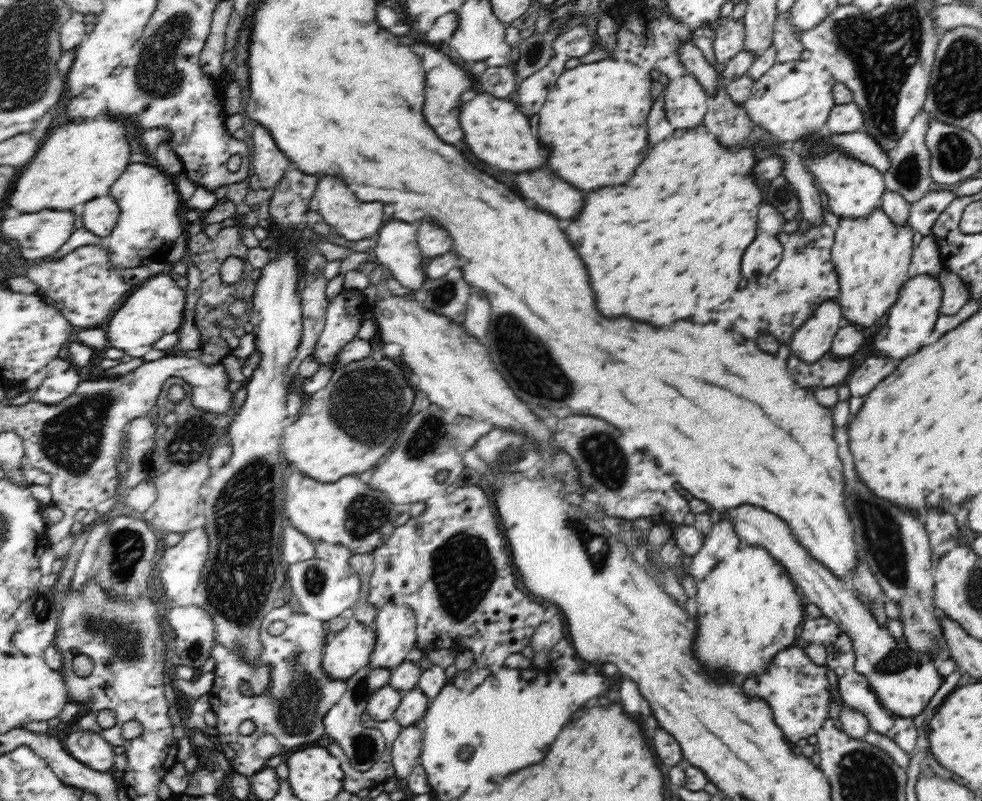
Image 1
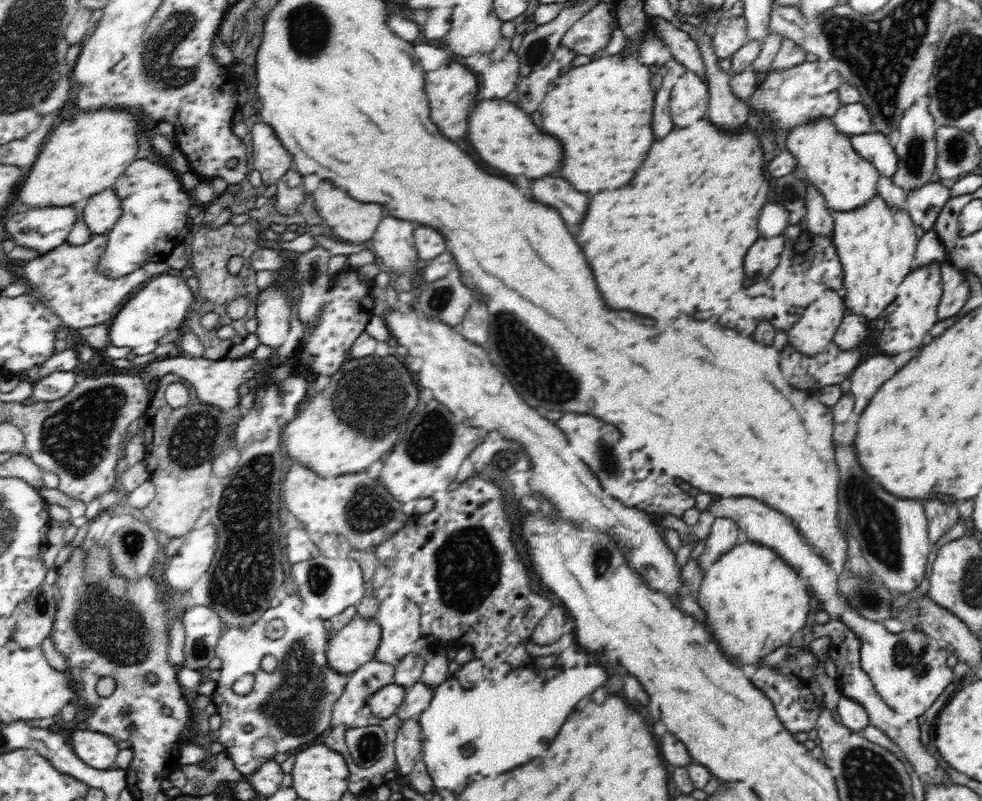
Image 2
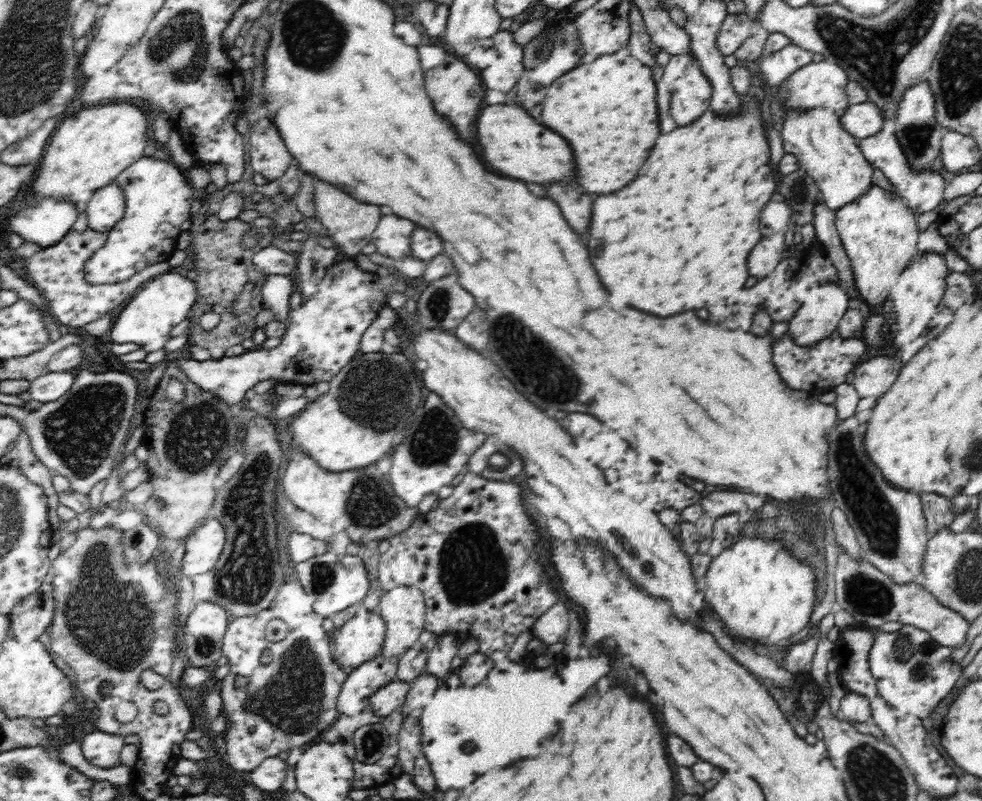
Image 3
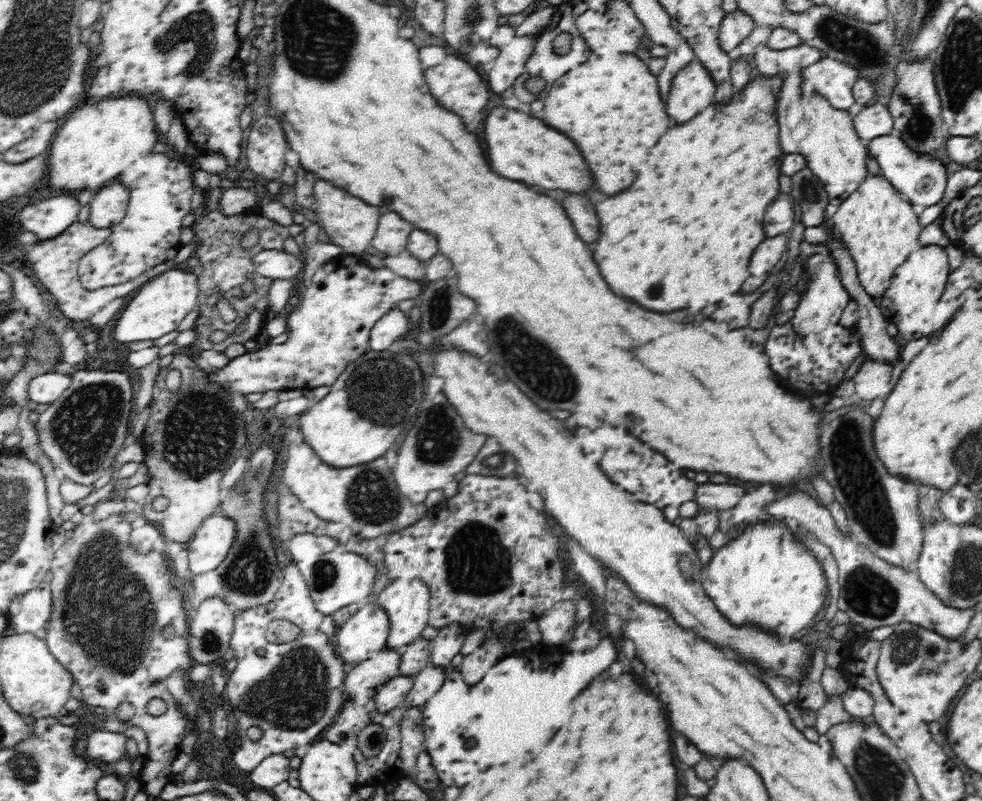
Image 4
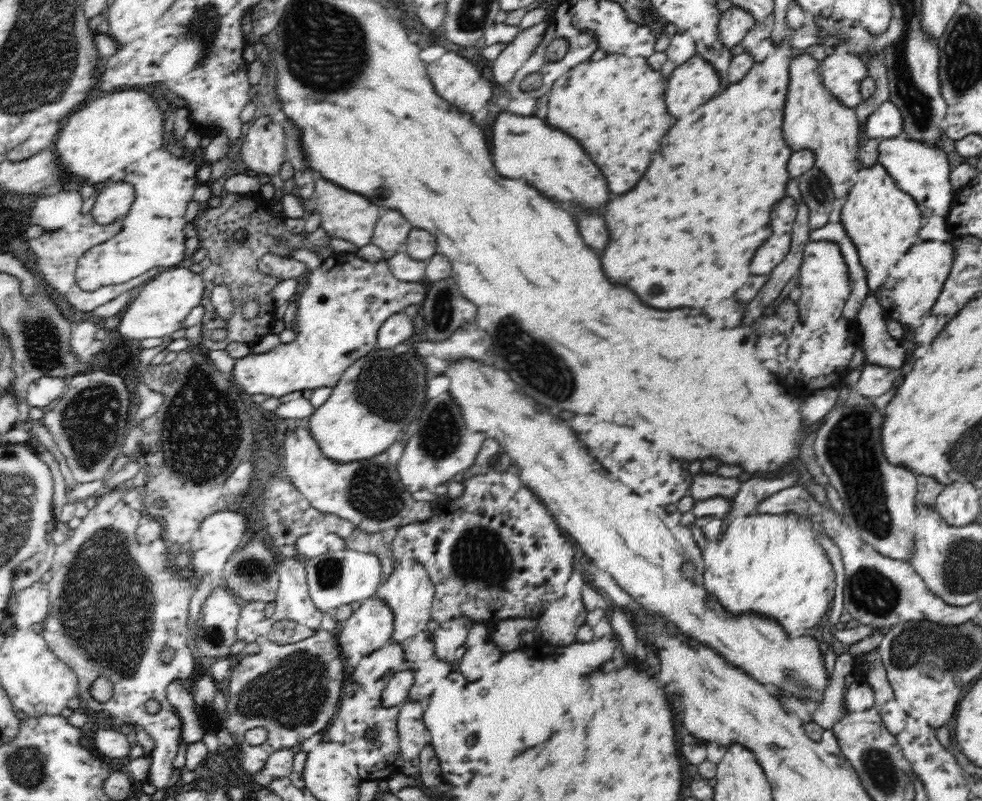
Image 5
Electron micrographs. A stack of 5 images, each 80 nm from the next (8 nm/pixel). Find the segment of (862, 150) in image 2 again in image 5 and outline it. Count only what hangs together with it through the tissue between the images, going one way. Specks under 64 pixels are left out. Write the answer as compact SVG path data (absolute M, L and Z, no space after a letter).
M904 136L880 139L878 144L877 162L886 169L888 176L896 183L898 189L912 196L916 204L922 206L922 214L929 213L938 216L948 216L952 206L952 185L950 185L950 166L948 159L951 157L941 149L926 143L905 139Z

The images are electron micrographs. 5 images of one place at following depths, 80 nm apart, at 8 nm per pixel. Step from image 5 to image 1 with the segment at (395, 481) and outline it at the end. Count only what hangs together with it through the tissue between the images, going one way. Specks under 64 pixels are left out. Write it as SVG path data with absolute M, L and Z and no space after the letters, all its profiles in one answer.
M295 471L284 482L282 511L285 518L291 522L291 526L312 540L324 540L324 542L334 540L336 542L336 538L338 538L338 542L344 544L353 556L372 553L375 548L382 546L392 534L392 530L395 528L394 520L398 518L401 510L400 506L392 504L392 501L382 492L370 489L360 478L356 478L356 475L342 477L334 484L324 484L324 482L316 482Z

